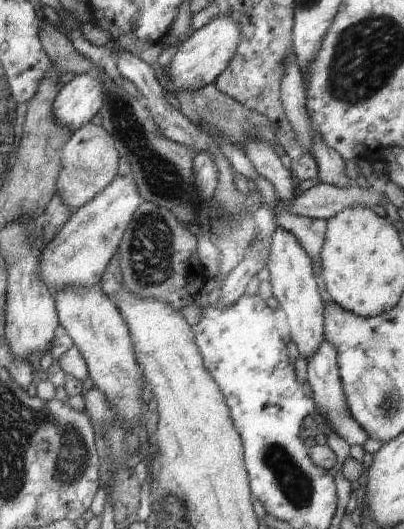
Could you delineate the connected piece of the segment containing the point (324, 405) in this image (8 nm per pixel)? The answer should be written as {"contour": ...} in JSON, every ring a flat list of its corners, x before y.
{"contour":[[322,342,314,354,315,357,307,358,306,383,311,390,311,399,318,413,318,423,320,427,333,431,337,437,341,437,347,445,360,445,368,439,366,433,355,423,350,416,345,403,345,396,342,392,340,377,338,376,336,353,330,343]]}

